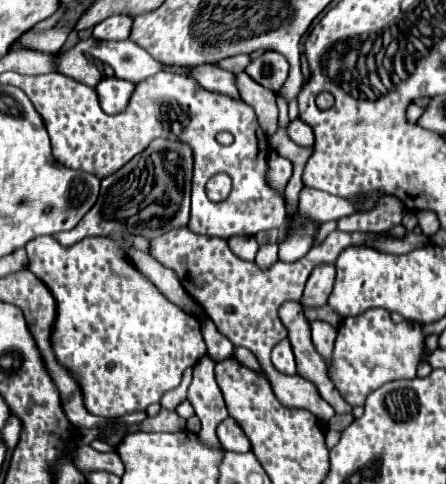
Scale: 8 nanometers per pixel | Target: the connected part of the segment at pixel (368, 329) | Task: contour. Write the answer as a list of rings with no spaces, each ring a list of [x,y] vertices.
[[[372,308],[360,316],[342,318],[334,344],[330,378],[350,406],[362,406],[366,396],[382,384],[400,378],[414,378],[422,354],[424,336],[420,324],[412,324],[408,320],[394,324],[388,310]]]

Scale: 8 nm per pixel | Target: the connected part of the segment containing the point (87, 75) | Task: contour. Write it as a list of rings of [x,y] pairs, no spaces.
[[[72,48],[72,50],[60,52],[58,73],[70,76],[74,80],[80,80],[88,86],[96,86],[102,78],[98,68],[84,56],[82,48]]]

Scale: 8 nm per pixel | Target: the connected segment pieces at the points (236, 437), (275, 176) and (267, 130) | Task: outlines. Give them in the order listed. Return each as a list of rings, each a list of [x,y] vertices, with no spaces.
[[[226,418],[224,422],[220,422],[216,434],[218,434],[224,450],[234,450],[234,452],[248,452],[250,450],[248,436],[244,436],[244,430],[232,418]]]
[[[270,154],[268,166],[270,166],[268,176],[270,176],[272,184],[274,184],[276,188],[278,188],[278,186],[284,188],[286,182],[290,180],[290,176],[292,176],[292,162],[286,160],[286,158],[282,158],[282,156],[278,156],[278,154]]]
[[[236,74],[236,82],[240,88],[242,100],[256,110],[256,116],[264,134],[266,136],[276,134],[278,132],[278,106],[276,106],[274,92],[256,84],[248,74]]]

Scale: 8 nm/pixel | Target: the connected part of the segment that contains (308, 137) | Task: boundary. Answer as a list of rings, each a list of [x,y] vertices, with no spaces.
[[[298,118],[292,120],[286,126],[286,132],[288,132],[290,140],[294,140],[300,146],[312,146],[314,144],[314,132],[312,132],[312,128],[306,126],[306,124],[302,124]]]

